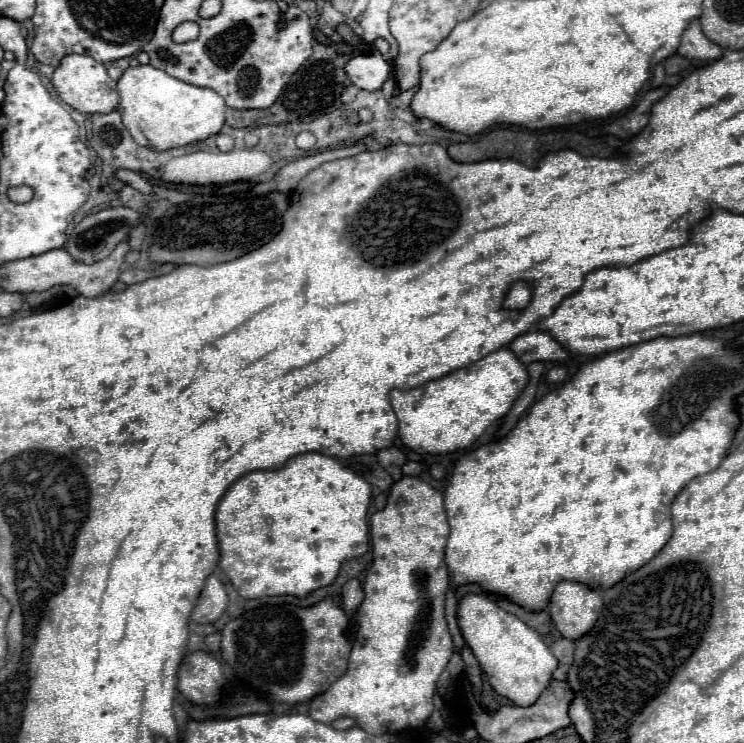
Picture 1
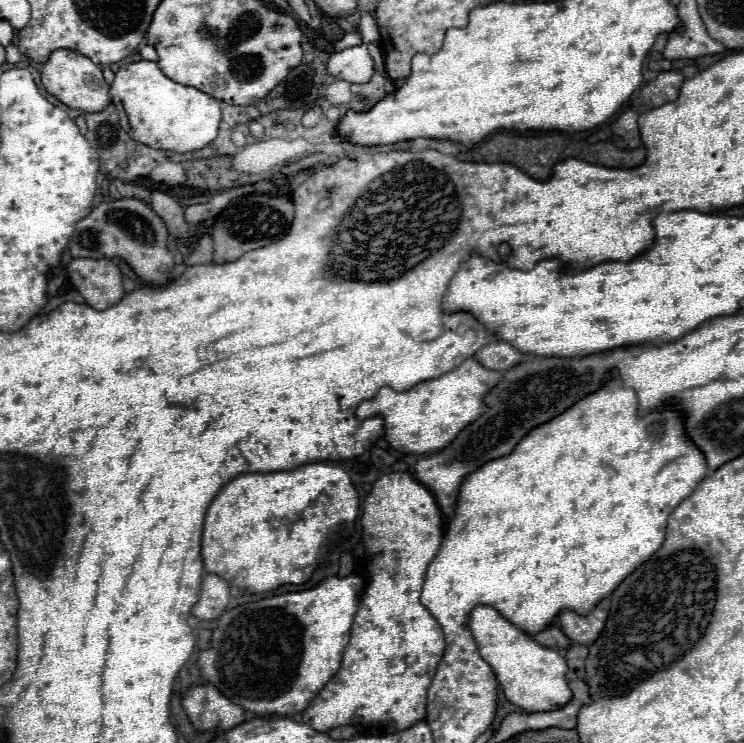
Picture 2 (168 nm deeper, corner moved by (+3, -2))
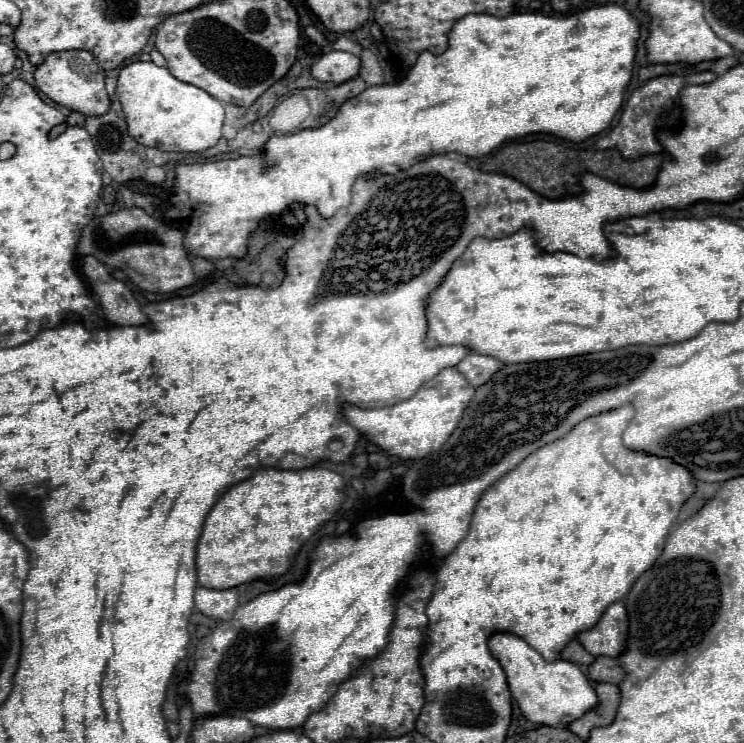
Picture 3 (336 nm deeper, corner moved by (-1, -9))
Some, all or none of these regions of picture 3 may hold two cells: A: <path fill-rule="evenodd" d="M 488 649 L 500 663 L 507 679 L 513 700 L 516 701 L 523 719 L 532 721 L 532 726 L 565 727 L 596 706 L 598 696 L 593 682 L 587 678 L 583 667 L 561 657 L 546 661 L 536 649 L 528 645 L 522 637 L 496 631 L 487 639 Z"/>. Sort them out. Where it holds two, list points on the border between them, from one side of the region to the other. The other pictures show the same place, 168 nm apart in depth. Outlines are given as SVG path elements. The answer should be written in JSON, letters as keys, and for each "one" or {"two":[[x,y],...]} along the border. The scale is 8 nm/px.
{"A":"one"}

